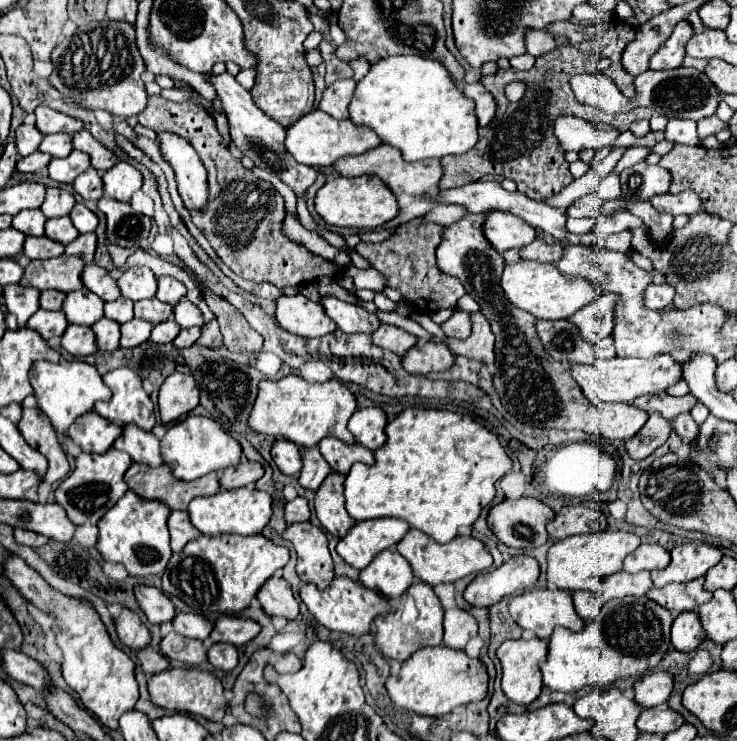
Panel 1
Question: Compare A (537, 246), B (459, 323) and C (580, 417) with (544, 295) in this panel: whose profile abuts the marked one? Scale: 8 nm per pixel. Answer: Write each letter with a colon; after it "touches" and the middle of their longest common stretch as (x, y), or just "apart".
A: touches (537, 262)
B: apart
C: touches (507, 298)

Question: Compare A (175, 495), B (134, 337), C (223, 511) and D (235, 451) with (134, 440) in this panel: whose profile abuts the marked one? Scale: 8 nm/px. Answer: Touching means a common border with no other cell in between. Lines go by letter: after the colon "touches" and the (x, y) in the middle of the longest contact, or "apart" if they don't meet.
A: touches (147, 464)
B: apart
C: apart
D: touches (160, 451)

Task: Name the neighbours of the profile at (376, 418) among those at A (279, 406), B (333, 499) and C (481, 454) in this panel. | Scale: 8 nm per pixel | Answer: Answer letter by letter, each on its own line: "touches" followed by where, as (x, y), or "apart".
A: touches (347, 426)
B: apart
C: touches (385, 440)

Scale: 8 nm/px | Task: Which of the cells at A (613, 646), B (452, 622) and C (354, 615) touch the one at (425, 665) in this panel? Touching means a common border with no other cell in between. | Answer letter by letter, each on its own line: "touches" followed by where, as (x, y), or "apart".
A: apart
B: touches (452, 648)
C: apart

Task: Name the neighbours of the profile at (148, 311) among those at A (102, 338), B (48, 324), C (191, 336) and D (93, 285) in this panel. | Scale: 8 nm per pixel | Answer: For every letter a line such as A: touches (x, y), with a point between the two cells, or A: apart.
A: apart
B: apart
C: apart
D: apart

